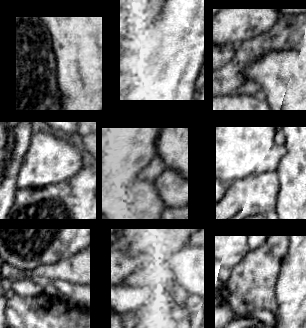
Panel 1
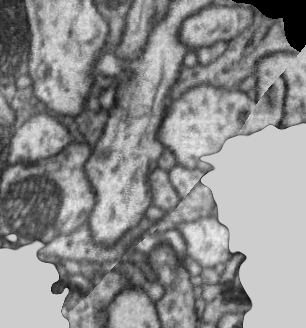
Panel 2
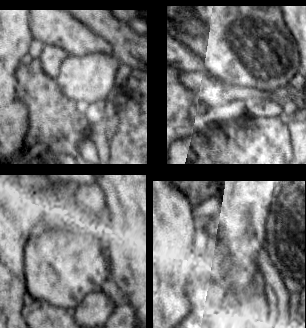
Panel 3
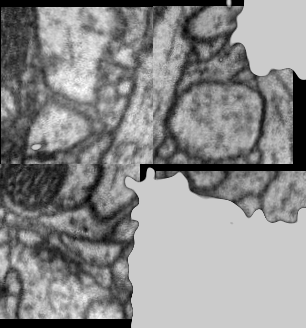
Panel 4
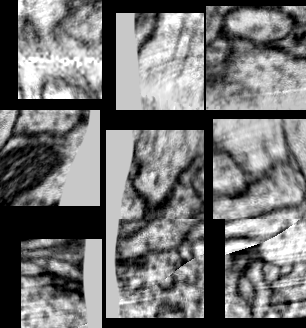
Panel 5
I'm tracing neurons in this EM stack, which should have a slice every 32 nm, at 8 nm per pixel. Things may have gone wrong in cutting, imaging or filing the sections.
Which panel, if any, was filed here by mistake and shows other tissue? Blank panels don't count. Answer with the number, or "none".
none

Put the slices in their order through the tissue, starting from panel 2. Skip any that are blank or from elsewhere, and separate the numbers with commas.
2, 4, 1, 3, 5

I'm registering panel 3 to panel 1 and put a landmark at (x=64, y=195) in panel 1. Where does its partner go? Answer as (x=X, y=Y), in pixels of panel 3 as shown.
(x=236, y=14)

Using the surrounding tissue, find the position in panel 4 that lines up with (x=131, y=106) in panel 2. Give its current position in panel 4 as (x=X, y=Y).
(x=150, y=97)

